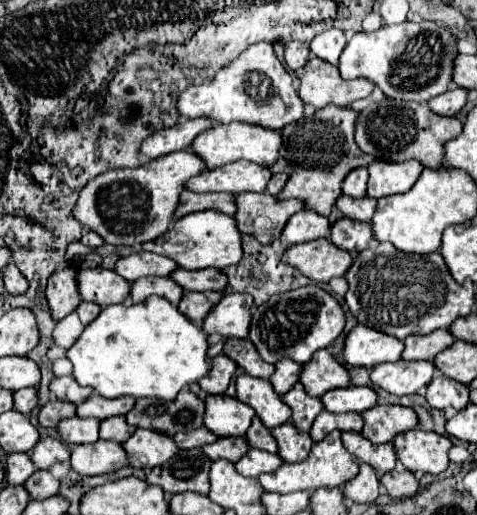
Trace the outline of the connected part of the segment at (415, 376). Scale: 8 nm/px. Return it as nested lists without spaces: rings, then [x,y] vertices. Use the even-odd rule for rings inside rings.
[[[396,361],[380,363],[370,371],[370,381],[394,395],[418,393],[434,377],[434,363],[430,361]]]

